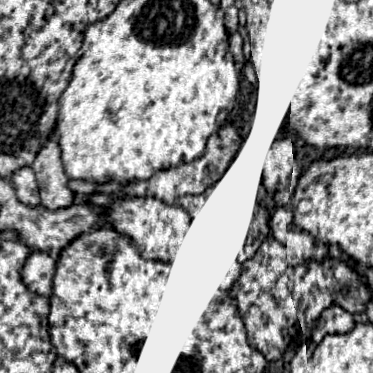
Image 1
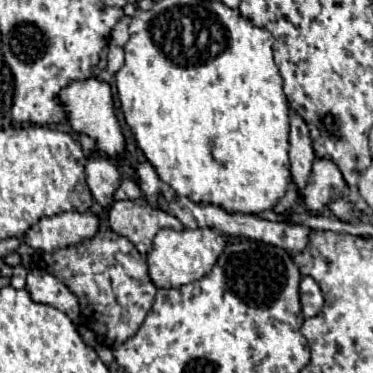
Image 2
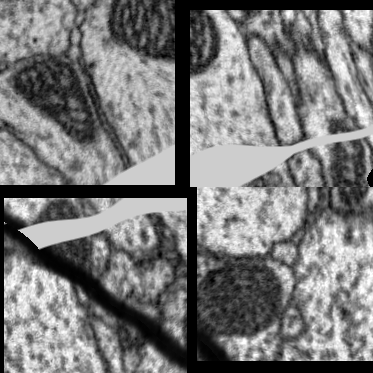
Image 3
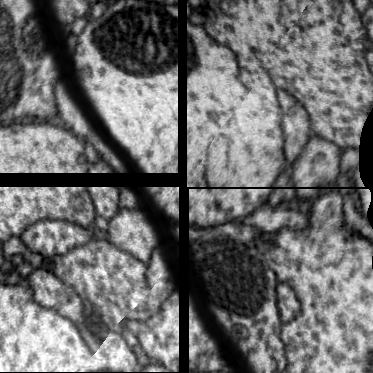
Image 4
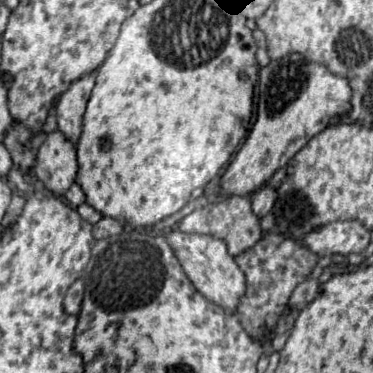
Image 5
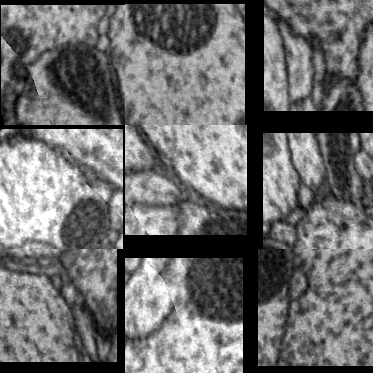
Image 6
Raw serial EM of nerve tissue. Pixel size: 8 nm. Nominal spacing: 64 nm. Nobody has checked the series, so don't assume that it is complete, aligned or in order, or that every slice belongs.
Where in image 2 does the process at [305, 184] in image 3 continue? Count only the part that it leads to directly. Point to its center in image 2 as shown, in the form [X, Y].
[326, 181]

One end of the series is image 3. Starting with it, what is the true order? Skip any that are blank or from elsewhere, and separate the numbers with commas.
3, 6, 5, 4, 2, 1

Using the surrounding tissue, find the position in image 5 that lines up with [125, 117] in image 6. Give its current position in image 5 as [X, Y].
[243, 129]

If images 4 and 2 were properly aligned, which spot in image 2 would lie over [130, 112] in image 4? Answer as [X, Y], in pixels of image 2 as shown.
[169, 104]

